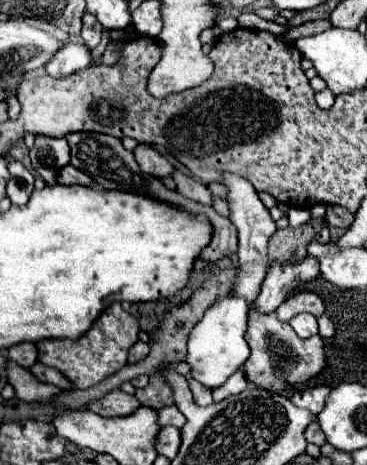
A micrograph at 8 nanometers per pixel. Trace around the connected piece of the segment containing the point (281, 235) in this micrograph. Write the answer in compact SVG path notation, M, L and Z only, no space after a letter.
M309 219L301 227L275 231L269 241L269 261L275 259L303 259L307 255L307 245L315 239L315 235L325 225L325 219Z

